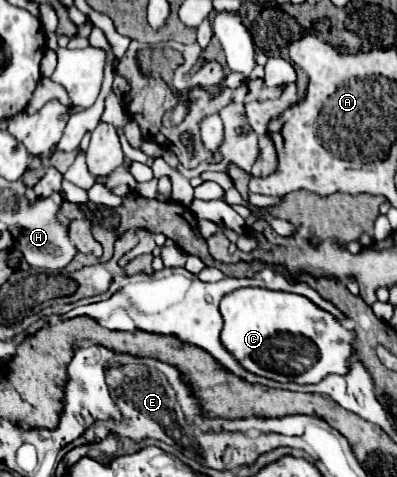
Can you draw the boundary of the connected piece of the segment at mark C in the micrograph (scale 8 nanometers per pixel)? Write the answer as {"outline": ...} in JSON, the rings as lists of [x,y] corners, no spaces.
{"outline":[[[247,287],[225,295],[219,311],[223,315],[221,343],[249,373],[277,383],[295,381],[299,385],[319,383],[331,373],[347,373],[347,363],[353,353],[353,333],[301,295]]]}

